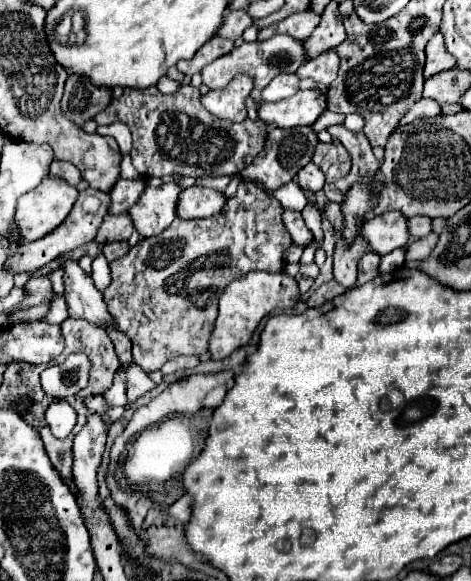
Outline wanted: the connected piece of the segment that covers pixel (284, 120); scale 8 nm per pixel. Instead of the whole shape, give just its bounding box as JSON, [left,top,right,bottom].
[258,89,328,127]

